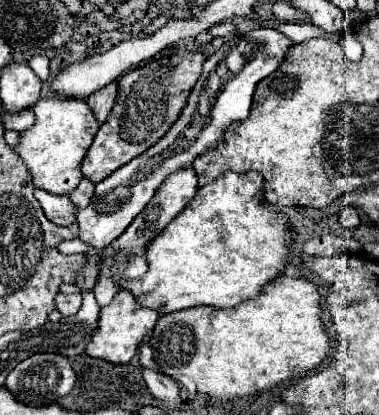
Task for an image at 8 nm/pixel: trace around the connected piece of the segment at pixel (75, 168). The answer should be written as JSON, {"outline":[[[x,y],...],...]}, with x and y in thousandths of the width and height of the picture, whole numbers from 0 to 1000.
{"outline":[[[106,239],[90,253],[90,272],[95,296],[58,320],[42,369],[69,388],[95,451],[127,455],[132,465],[185,470],[222,427],[211,417],[211,393],[264,311],[264,292],[253,292],[253,277],[222,239]]]}

